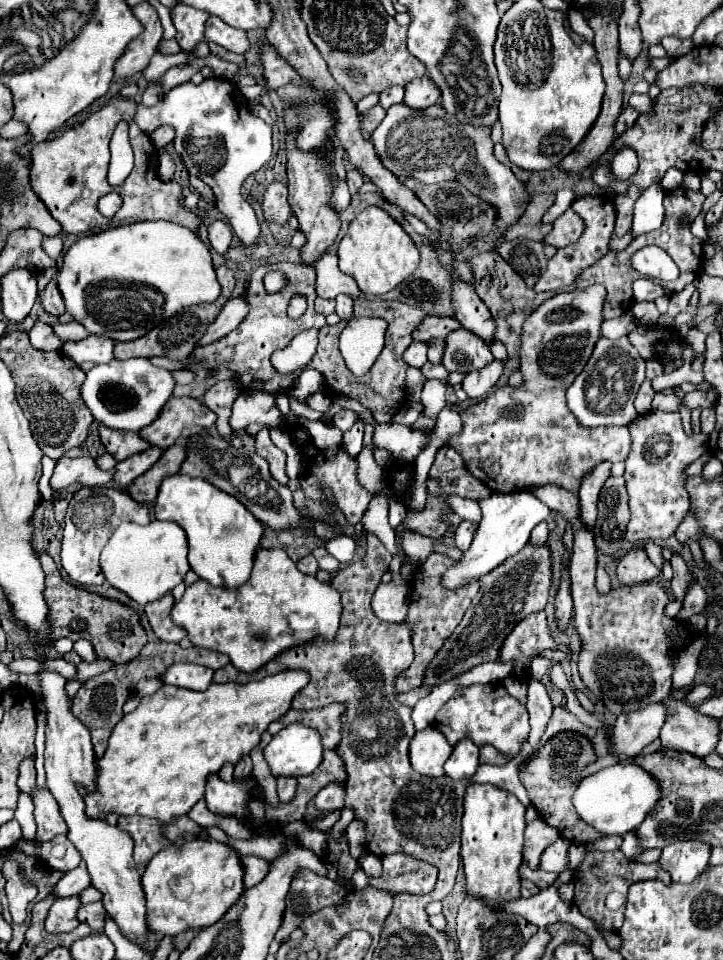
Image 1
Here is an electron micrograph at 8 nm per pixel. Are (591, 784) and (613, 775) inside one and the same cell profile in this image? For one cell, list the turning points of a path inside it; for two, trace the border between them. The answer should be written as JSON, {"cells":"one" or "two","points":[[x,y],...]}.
{"cells":"one","points":[[602,785]]}

